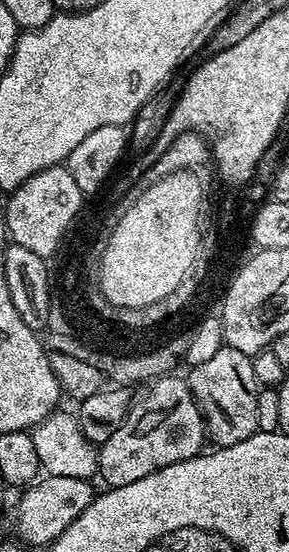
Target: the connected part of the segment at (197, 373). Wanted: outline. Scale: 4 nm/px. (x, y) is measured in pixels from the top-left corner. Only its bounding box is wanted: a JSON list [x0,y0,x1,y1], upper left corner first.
[187,344,259,447]

